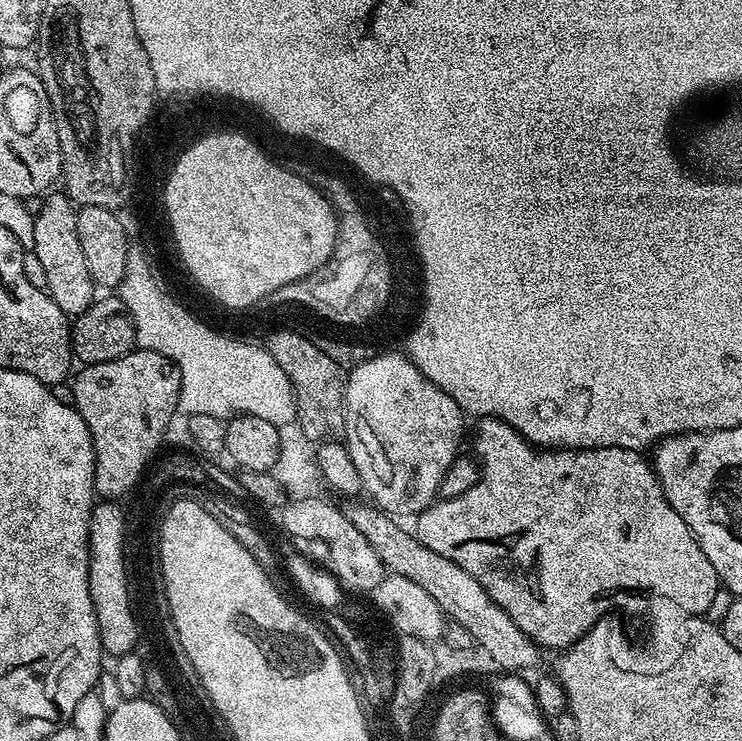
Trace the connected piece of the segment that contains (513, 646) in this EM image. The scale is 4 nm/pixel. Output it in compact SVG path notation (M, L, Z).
M360 502L349 503L352 505L347 505L343 509L346 518L350 518L350 522L354 522L354 527L362 533L362 538L366 538L366 542L370 542L370 546L374 546L374 554L378 554L378 558L384 563L385 569L391 575L406 578L410 582L415 582L422 590L426 590L426 594L430 594L430 598L434 598L434 602L438 602L438 606L444 611L445 617L468 630L473 641L477 645L480 643L488 651L489 658L500 667L500 670L522 670L518 668L532 668L535 666L536 659L542 655L541 649L525 635L523 630L512 621L504 610L492 601L490 594L486 594L486 590L478 582L478 578L466 574L466 570L462 570L462 566L458 566L458 562L454 562L450 558L442 558L442 554L434 554L434 550L430 550L430 546L422 543L409 529L407 532L400 525L403 523L399 519L389 516L387 512L380 511L371 503L356 503Z

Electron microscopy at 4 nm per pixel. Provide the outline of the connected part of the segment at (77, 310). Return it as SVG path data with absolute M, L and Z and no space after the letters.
M49 195L44 201L41 212L34 217L34 242L36 243L34 251L46 273L48 295L69 318L75 318L91 306L98 288L86 266L82 245L78 243L77 209L67 195L59 195Z

